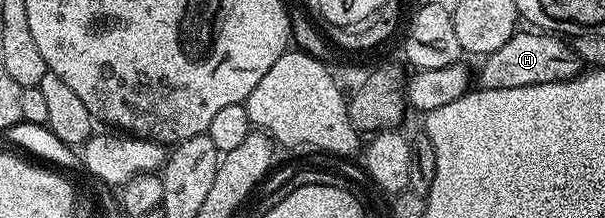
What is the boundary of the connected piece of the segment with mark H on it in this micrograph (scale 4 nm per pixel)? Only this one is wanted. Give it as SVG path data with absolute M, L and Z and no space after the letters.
M535 29L516 31L505 45L501 45L501 49L497 49L497 53L482 56L480 63L483 64L479 67L479 75L477 71L477 83L482 89L521 89L525 85L573 79L581 71L580 57L566 38Z

